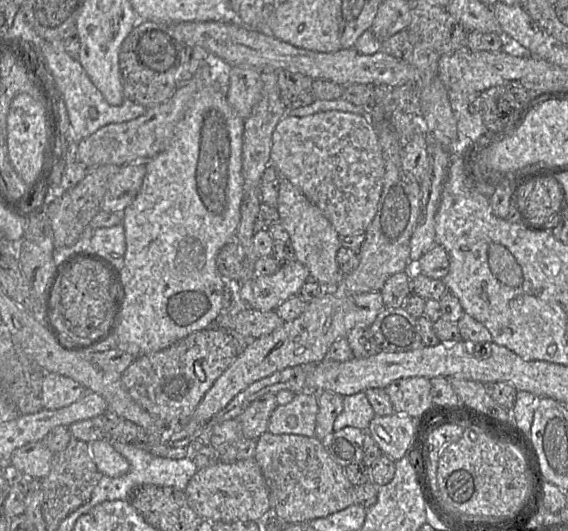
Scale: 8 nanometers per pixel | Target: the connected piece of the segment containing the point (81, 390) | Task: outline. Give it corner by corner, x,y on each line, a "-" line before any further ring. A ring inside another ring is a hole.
45,373
42,384
44,409
56,410
80,400
88,390
75,380
55,373

